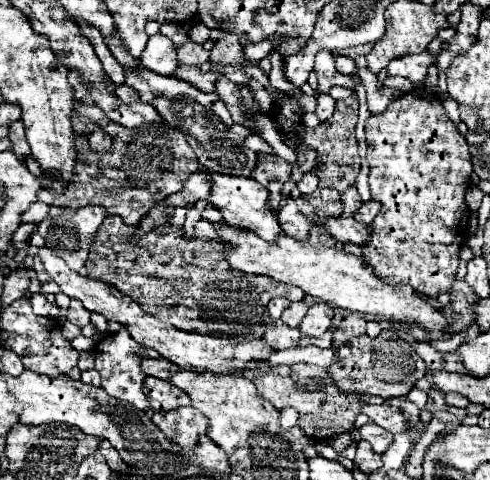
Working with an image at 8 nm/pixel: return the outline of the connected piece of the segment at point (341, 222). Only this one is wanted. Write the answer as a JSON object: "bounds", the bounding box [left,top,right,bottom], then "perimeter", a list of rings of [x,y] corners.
{"bounds":[322,217,368,245],"perimeter":[[[326,217],[322,221],[322,227],[340,243],[352,241],[362,245],[368,241],[368,225],[362,225],[354,217]]]}

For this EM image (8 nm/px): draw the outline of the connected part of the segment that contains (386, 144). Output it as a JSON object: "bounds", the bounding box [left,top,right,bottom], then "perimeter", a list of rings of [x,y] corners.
{"bounds":[365,87,472,297],"perimeter":[[[416,87],[414,91],[400,95],[388,105],[388,109],[371,115],[365,123],[365,132],[370,193],[372,199],[382,203],[370,231],[370,241],[380,243],[380,249],[374,249],[372,255],[374,273],[390,285],[406,283],[418,295],[436,297],[440,293],[448,293],[458,271],[458,253],[464,245],[466,224],[470,221],[470,209],[464,201],[464,193],[470,185],[472,155],[466,137],[448,119],[440,97],[424,87]]]}

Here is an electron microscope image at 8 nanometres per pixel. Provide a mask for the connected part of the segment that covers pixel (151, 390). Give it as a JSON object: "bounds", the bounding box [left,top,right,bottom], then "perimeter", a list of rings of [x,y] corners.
{"bounds":[144,377,192,411],"perimeter":[[[146,377],[144,391],[146,391],[150,407],[154,411],[170,411],[170,409],[178,409],[184,405],[192,405],[190,397],[186,393],[182,393],[182,389],[170,385],[168,381],[162,381],[158,377]]]}

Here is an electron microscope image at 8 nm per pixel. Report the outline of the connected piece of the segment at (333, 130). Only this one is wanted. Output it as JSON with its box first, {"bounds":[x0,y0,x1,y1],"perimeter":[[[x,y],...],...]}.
{"bounds":[304,97,360,193],"perimeter":[[[348,97],[336,103],[334,115],[320,123],[314,129],[306,129],[304,143],[318,151],[318,165],[314,169],[316,177],[320,179],[320,187],[332,187],[340,193],[350,189],[360,173],[360,155],[358,155],[358,141],[356,141],[356,123],[358,123],[358,99]]]}

